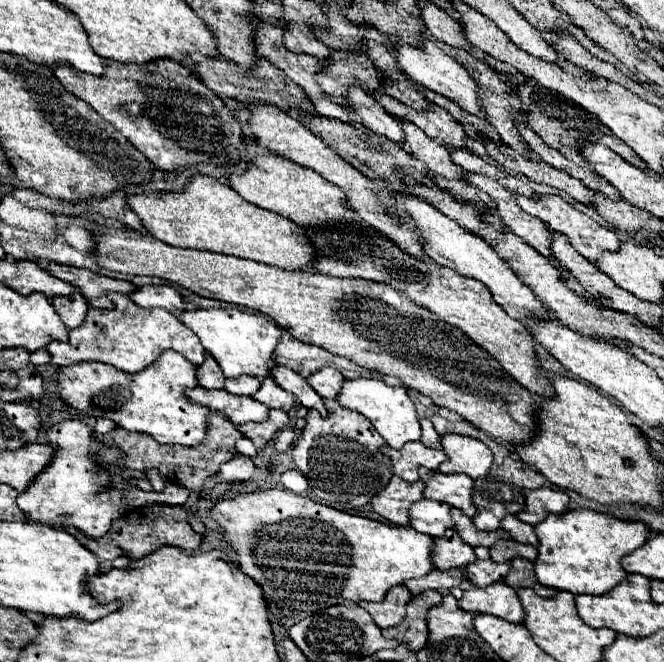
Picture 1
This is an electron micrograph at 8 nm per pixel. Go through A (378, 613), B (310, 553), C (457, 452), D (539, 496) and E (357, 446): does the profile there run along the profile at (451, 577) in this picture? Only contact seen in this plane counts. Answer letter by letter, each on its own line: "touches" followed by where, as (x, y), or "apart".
A: touches (408, 590)
B: touches (420, 576)
C: apart
D: apart
E: apart

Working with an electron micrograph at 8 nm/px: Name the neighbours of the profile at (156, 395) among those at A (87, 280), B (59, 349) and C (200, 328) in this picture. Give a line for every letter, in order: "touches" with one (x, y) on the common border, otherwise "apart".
A: apart
B: touches (140, 370)
C: apart

